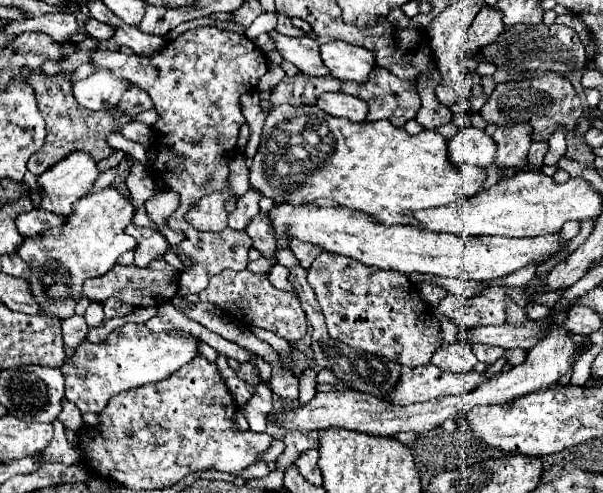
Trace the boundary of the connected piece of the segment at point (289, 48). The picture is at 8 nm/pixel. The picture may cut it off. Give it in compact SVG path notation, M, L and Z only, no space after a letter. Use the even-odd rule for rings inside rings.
M270 30L268 34L272 36L282 58L292 62L304 74L314 74L314 76L330 74L330 70L326 70L326 66L320 58L320 44L314 38L308 38L308 36L290 38L290 36L284 36L276 30Z

